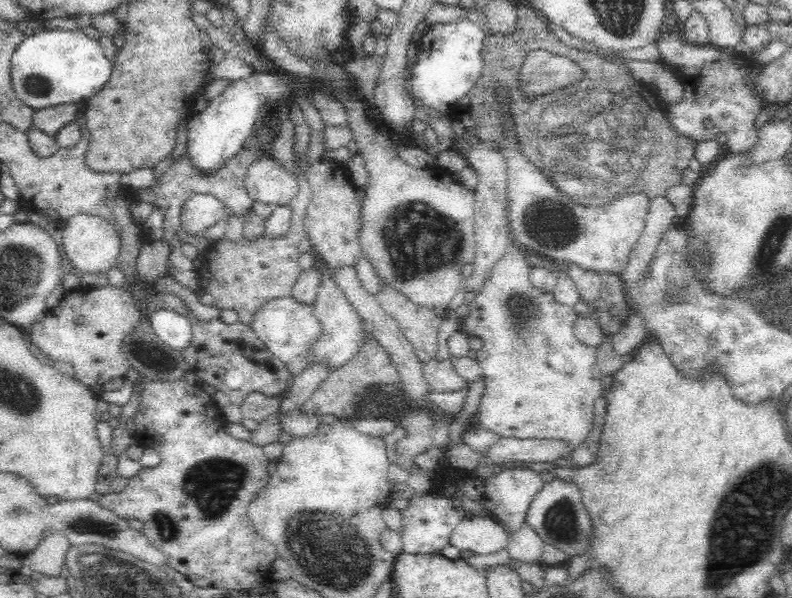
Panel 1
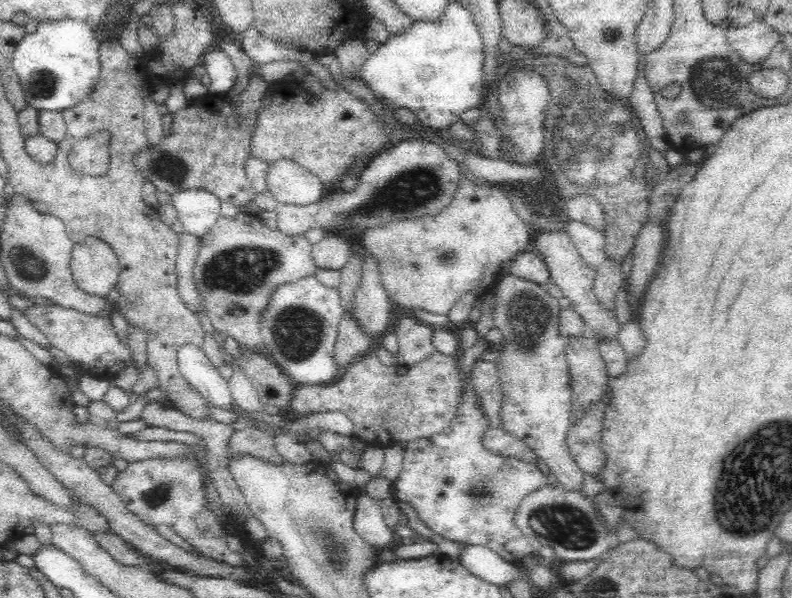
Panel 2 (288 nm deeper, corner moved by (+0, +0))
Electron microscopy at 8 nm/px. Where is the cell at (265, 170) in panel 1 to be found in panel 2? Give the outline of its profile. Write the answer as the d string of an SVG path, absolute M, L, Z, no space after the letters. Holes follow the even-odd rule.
M276 160L268 168L266 184L268 192L272 192L280 204L310 206L322 200L324 194L324 182L312 176L312 172L306 172L294 160Z

